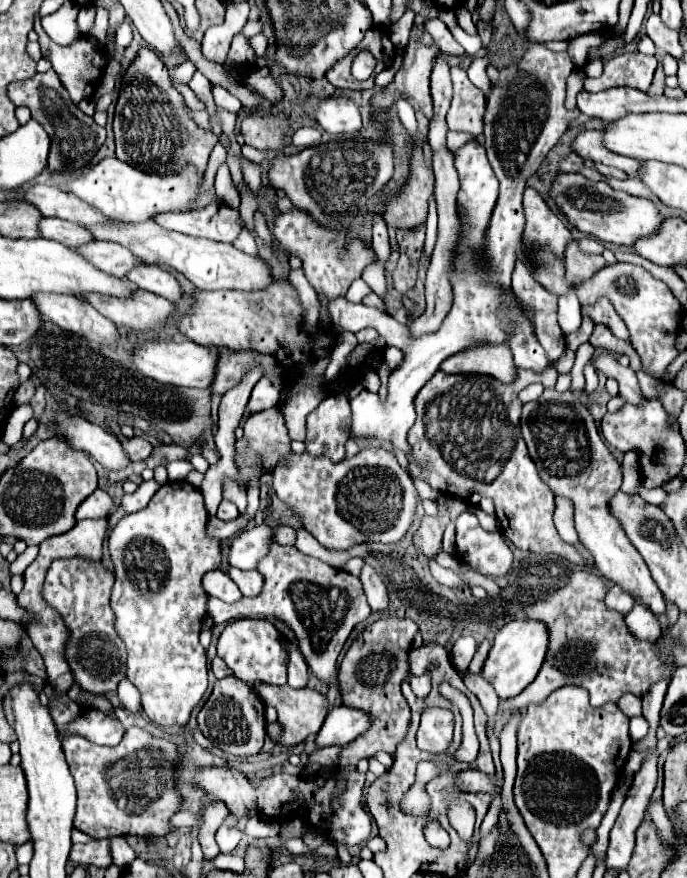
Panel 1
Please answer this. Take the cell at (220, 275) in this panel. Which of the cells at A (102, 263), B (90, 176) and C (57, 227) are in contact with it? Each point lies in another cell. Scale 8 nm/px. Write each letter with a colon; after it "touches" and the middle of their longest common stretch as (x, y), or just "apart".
A: touches (122, 246)
B: touches (132, 221)
C: touches (89, 232)

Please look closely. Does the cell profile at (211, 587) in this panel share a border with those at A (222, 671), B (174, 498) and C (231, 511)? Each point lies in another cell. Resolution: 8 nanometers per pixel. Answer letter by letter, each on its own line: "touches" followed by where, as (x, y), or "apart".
A: apart
B: touches (201, 581)
C: apart

